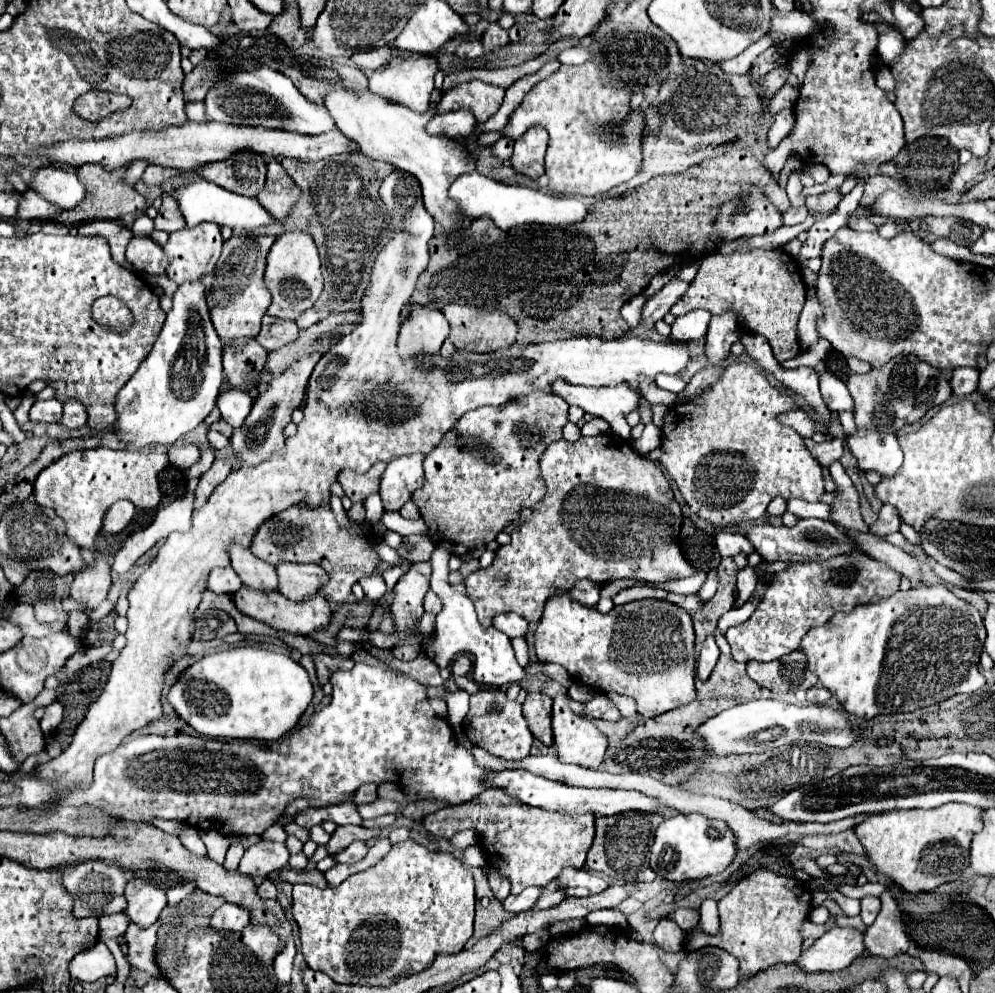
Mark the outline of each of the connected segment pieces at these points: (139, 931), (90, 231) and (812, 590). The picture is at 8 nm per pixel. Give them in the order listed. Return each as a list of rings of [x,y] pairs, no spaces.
[[[129,924],[125,938],[127,938],[127,958],[135,968],[141,968],[149,974],[155,974],[155,934],[157,934],[157,924],[151,928],[139,928],[135,924]]]
[[[93,220],[93,222],[85,222],[79,226],[79,234],[81,236],[103,236],[109,240],[109,246],[111,246],[111,256],[117,264],[133,270],[135,266],[131,266],[127,260],[125,260],[125,248],[127,248],[127,242],[131,240],[131,230],[121,226],[119,222],[115,220]]]
[[[853,552],[849,556],[835,556],[825,562],[799,562],[789,566],[787,570],[779,572],[775,578],[775,586],[769,586],[763,600],[751,614],[751,618],[743,624],[737,624],[727,630],[727,642],[731,646],[731,656],[739,662],[749,662],[749,660],[759,660],[759,662],[769,662],[769,660],[779,660],[785,654],[791,654],[797,650],[801,638],[815,626],[825,624],[833,614],[837,612],[849,612],[859,604],[869,604],[869,602],[879,602],[883,598],[893,596],[899,590],[901,576],[893,572],[887,564],[873,560],[867,554]]]

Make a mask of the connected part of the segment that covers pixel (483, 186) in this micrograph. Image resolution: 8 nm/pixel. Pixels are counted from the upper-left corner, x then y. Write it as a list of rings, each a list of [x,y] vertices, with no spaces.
[[[479,172],[465,174],[457,178],[451,188],[449,196],[459,202],[459,212],[467,218],[481,218],[489,216],[499,228],[509,230],[519,224],[553,224],[553,226],[569,226],[575,222],[581,222],[587,214],[587,206],[573,198],[573,196],[553,196],[543,190],[535,190],[521,184],[505,184],[499,180],[493,180],[489,176],[483,176]]]

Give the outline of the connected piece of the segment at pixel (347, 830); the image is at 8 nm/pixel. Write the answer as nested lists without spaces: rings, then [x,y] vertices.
[[[337,826],[337,830],[333,832],[329,844],[327,844],[327,852],[329,856],[339,854],[341,850],[345,850],[353,840],[371,840],[375,834],[371,828],[363,828],[363,826]]]

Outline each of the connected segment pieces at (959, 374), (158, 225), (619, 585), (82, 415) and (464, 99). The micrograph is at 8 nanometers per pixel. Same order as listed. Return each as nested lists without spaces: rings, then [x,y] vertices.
[[[975,368],[953,370],[953,376],[949,380],[953,398],[963,398],[963,396],[973,394],[977,390],[977,382],[979,382],[979,370],[975,370]]]
[[[163,192],[163,204],[159,208],[159,214],[155,216],[155,230],[165,230],[171,234],[179,228],[185,228],[185,218],[179,210],[179,204],[173,196]]]
[[[637,579],[615,580],[601,587],[600,596],[603,598],[612,598],[622,589],[645,584],[645,583],[646,583],[645,581],[637,580]]]
[[[65,402],[63,404],[63,416],[59,420],[61,426],[73,430],[73,428],[81,428],[85,426],[85,420],[87,420],[87,410],[81,406],[81,402]]]
[[[471,80],[465,84],[455,86],[441,96],[435,112],[443,114],[447,110],[461,110],[467,108],[475,114],[477,122],[487,122],[501,106],[505,90],[499,86],[491,86],[479,80]]]

